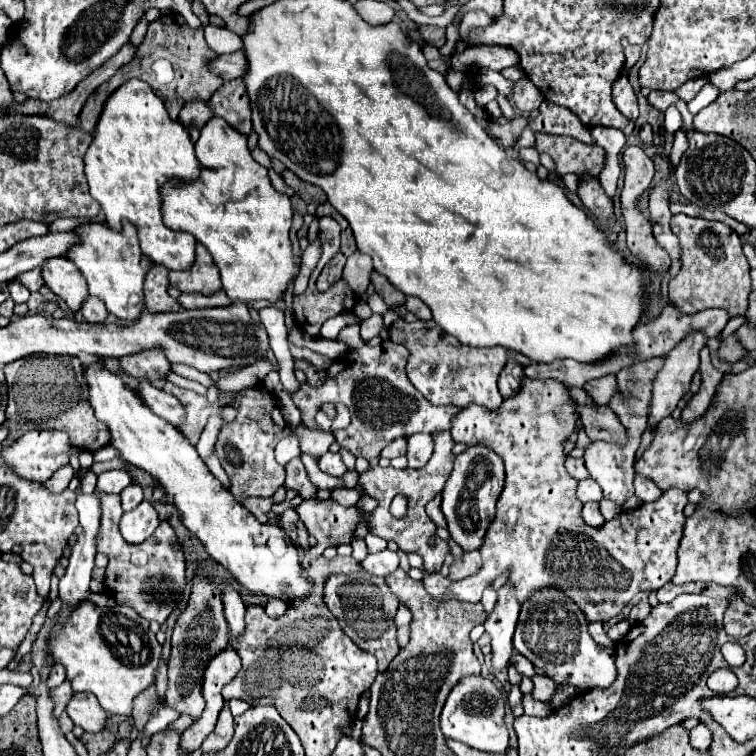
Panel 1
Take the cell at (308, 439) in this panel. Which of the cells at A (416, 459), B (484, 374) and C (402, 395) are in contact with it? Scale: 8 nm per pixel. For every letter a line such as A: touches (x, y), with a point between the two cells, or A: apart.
A: apart
B: apart
C: touches (307, 426)

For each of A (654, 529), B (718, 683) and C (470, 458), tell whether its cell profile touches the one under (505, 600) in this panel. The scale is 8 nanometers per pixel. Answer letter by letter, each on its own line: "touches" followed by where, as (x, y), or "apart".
A: touches (514, 590)
B: apart
C: apart

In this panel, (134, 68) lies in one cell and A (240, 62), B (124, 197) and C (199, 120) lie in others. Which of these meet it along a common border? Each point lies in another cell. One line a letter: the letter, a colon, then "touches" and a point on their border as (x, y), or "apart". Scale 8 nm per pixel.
A: touches (215, 72)
B: touches (149, 87)
C: touches (188, 101)

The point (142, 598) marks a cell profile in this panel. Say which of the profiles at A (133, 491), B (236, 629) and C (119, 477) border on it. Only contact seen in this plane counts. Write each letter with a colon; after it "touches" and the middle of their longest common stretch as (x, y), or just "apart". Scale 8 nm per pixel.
A: touches (120, 501)
B: apart
C: touches (109, 492)

